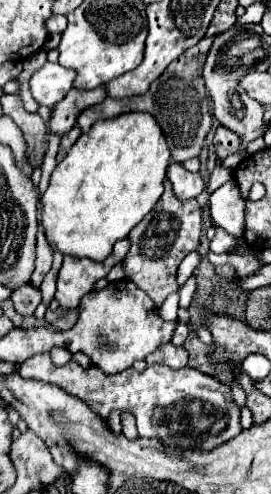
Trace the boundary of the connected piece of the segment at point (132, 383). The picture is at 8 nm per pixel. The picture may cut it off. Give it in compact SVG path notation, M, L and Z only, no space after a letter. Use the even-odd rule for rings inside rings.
M36 354L20 364L18 374L56 384L68 394L80 396L104 422L108 422L112 410L118 410L120 414L130 412L136 418L140 436L158 438L162 444L174 448L212 450L244 430L240 424L240 408L234 404L230 388L214 376L188 366L172 370L168 366L152 364L144 372L128 368L110 376L96 366L82 368L74 360L64 366L54 366L50 354Z

